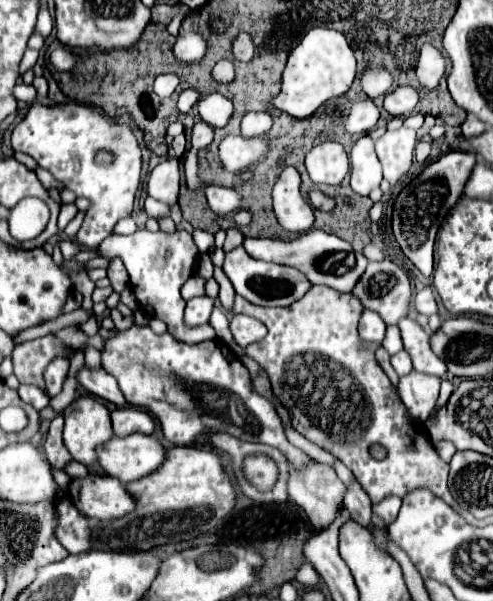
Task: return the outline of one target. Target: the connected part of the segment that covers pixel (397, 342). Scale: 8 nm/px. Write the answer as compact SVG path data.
M397 325L387 327L387 335L385 335L385 341L383 341L383 347L387 349L389 355L395 355L395 353L399 353L403 349L401 335L399 335L399 327Z

